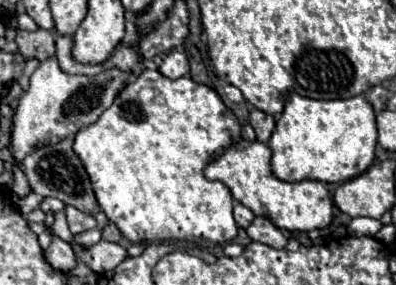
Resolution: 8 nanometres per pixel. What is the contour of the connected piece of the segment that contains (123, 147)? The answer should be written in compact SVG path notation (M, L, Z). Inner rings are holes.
M145 69L121 91L121 95L99 117L97 123L81 129L75 135L73 149L89 173L99 207L129 241L189 241L197 247L215 247L233 241L239 227L233 219L233 197L229 187L221 181L209 181L203 171L239 139L241 125L225 107L217 91L193 81L189 75L167 79L159 71ZM143 89L155 91L155 97L149 105L143 105L139 99Z

